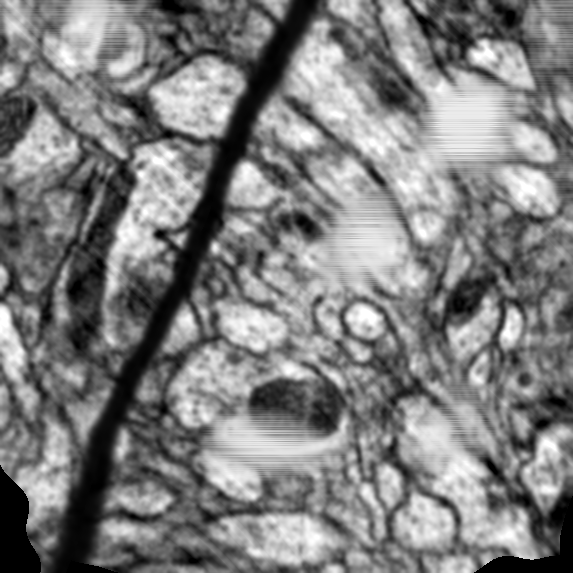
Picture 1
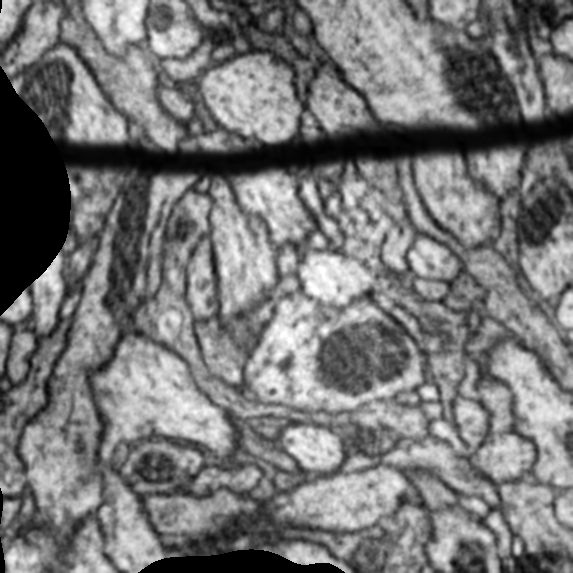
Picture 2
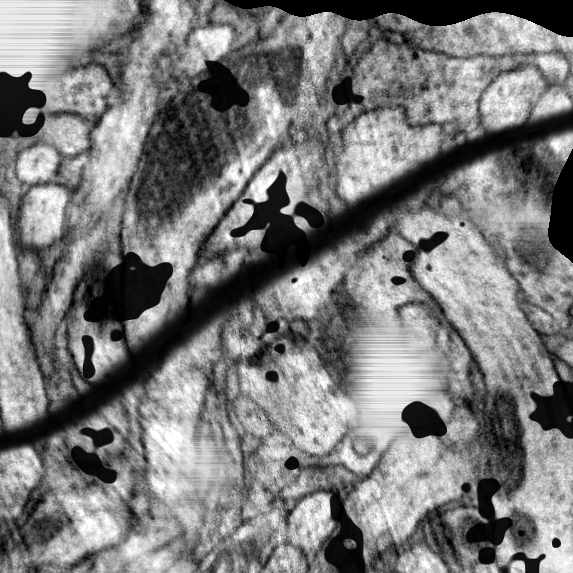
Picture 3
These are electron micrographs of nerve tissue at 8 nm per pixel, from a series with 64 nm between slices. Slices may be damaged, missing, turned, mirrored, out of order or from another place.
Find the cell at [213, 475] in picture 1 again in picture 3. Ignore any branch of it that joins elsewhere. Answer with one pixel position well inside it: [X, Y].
[309, 525]

